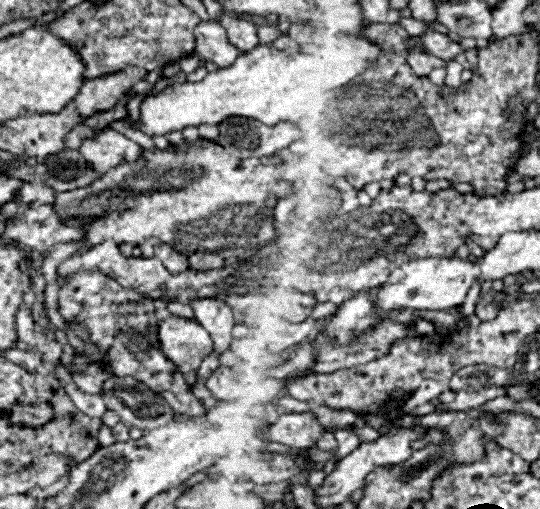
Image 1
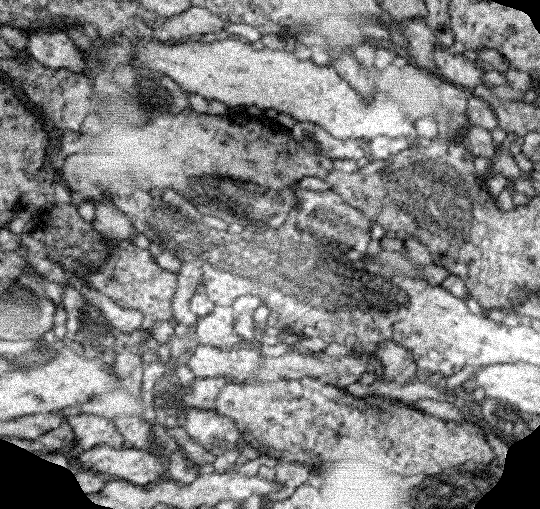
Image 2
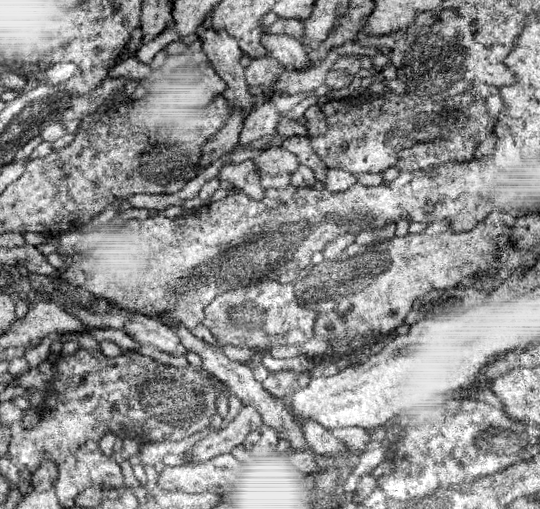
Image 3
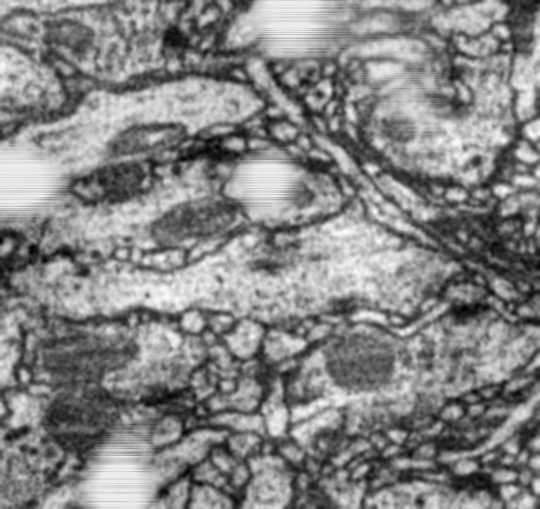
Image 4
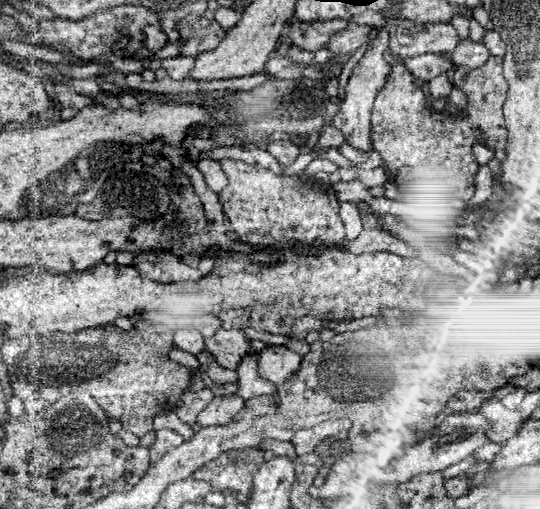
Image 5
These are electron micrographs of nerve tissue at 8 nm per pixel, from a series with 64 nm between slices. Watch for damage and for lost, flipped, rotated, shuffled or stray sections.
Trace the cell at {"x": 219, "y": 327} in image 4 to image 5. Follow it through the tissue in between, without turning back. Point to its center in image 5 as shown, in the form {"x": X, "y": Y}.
{"x": 207, "y": 325}

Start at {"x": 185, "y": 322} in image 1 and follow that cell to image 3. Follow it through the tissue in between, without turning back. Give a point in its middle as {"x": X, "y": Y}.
{"x": 394, "y": 129}

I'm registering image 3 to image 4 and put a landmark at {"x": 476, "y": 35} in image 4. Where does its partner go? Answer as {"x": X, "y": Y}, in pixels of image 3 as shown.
{"x": 101, "y": 504}

